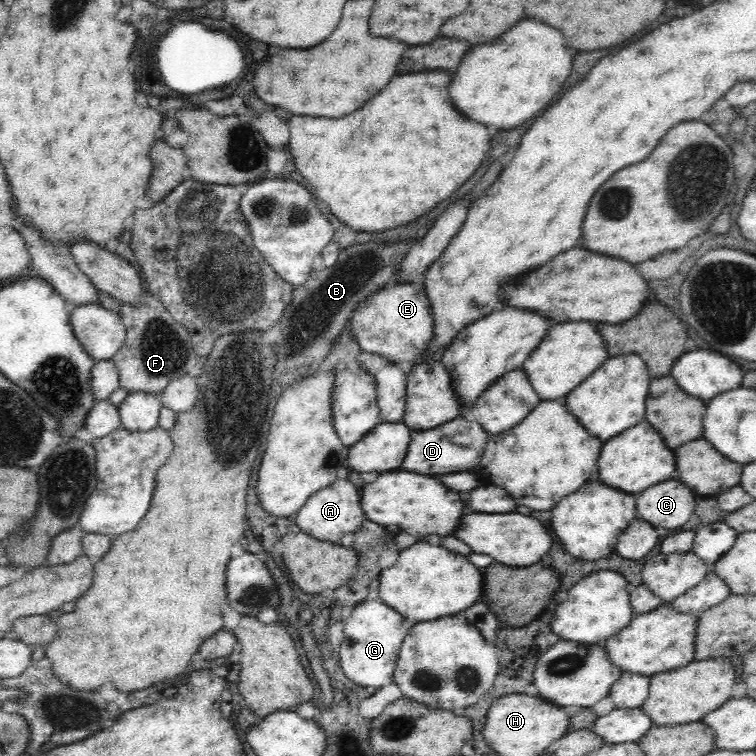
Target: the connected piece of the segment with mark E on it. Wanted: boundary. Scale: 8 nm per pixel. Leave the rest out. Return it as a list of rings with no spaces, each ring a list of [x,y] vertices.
[[[406,282],[396,283],[391,288],[382,286],[352,314],[349,330],[360,352],[384,356],[390,363],[399,364],[404,369],[422,364],[427,359],[426,348],[434,338],[430,301],[424,285],[422,282]]]

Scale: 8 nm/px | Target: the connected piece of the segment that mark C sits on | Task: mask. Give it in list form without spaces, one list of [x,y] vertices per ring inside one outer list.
[[[676,478],[654,484],[638,496],[638,516],[654,525],[654,528],[684,529],[693,517],[696,496],[691,488],[676,482]]]

